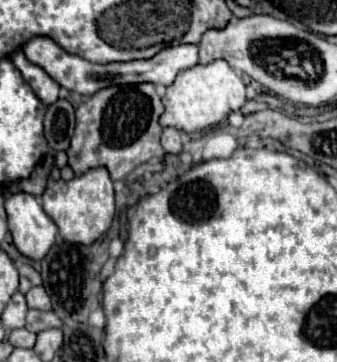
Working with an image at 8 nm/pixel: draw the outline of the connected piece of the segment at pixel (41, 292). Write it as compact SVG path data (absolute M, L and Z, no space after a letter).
M33 287L25 297L27 297L27 305L31 309L41 309L41 311L51 309L51 299L43 287Z

